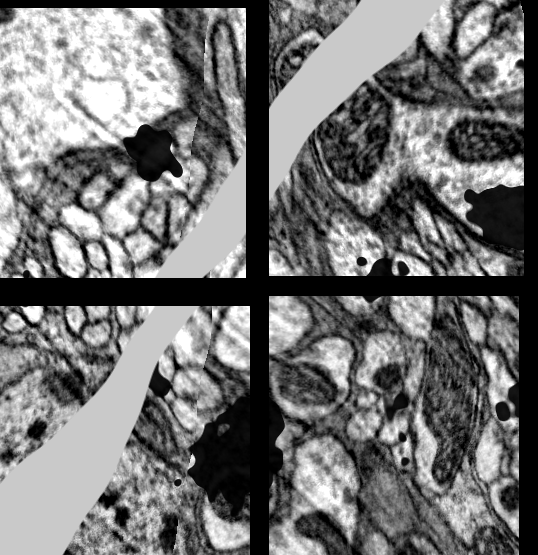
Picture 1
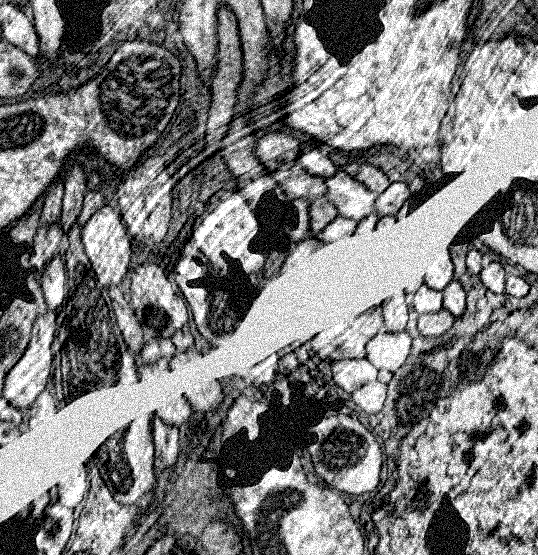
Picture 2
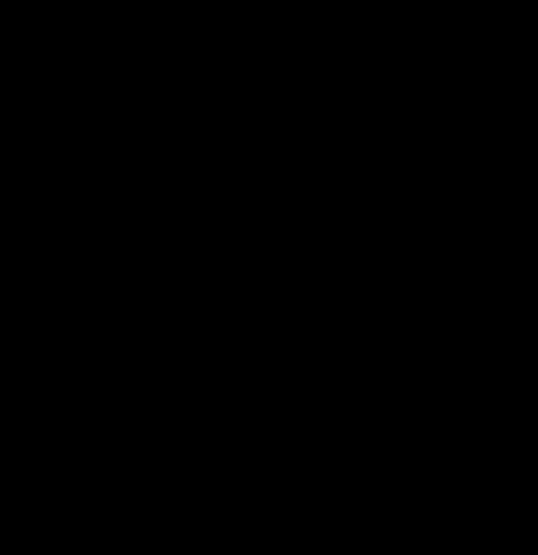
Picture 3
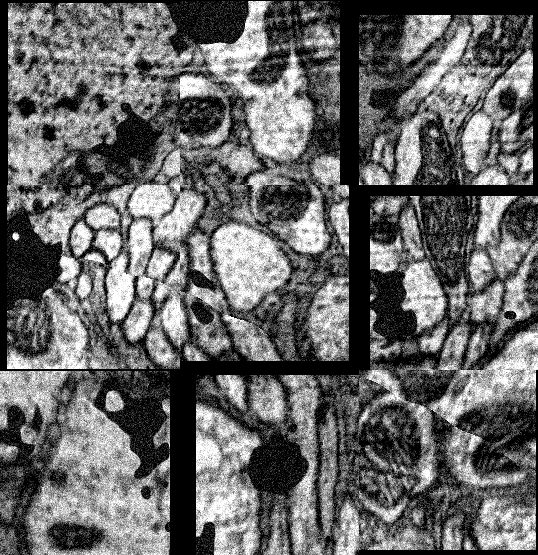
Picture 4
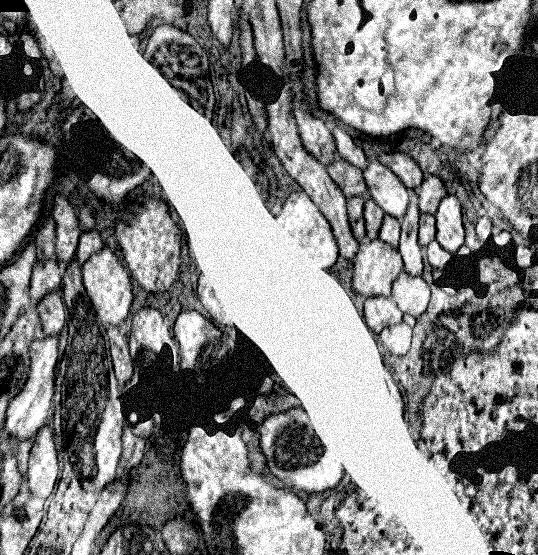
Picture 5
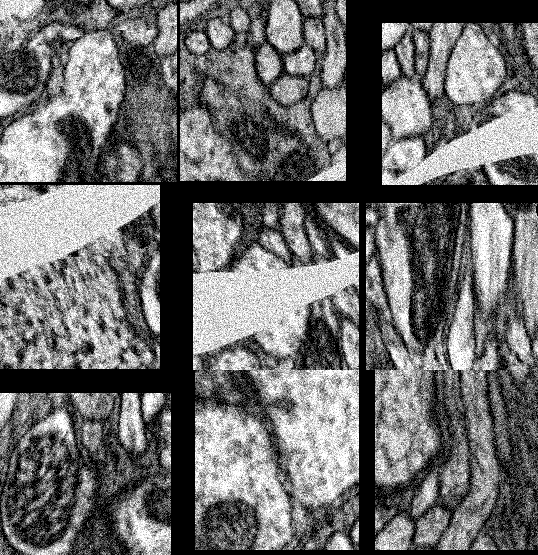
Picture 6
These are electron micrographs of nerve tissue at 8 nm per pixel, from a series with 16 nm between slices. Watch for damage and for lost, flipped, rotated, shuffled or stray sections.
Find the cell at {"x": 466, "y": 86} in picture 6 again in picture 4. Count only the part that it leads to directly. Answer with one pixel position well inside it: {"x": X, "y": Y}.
{"x": 250, "y": 262}

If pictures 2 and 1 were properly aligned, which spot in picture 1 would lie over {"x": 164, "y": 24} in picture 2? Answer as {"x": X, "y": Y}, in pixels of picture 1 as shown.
{"x": 279, "y": 22}

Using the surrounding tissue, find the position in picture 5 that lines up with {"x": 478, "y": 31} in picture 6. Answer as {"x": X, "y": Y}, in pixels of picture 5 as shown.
{"x": 293, "y": 200}

